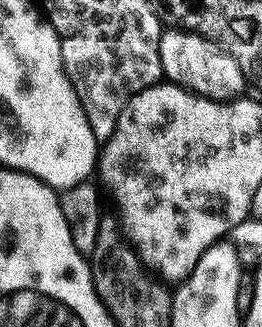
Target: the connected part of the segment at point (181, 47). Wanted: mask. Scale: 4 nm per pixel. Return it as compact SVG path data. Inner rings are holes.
M169 28L162 33L161 72L172 85L184 86L192 93L213 102L232 103L246 93L245 73L226 50L202 35L180 28Z

